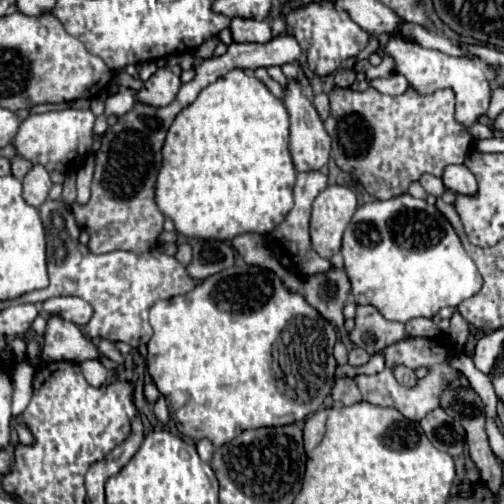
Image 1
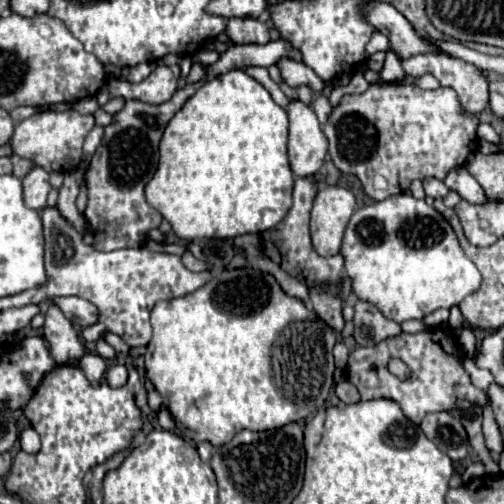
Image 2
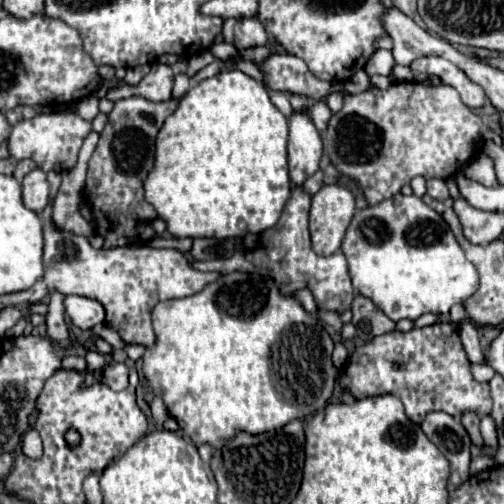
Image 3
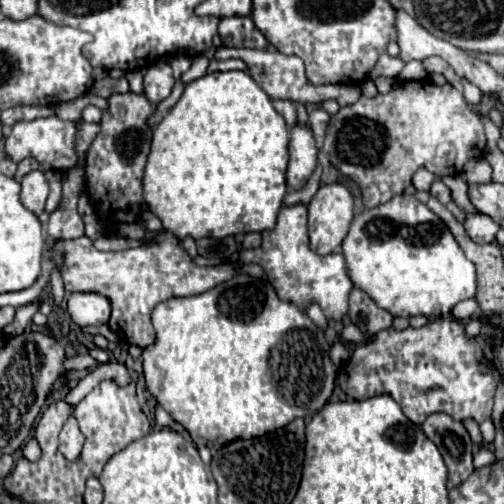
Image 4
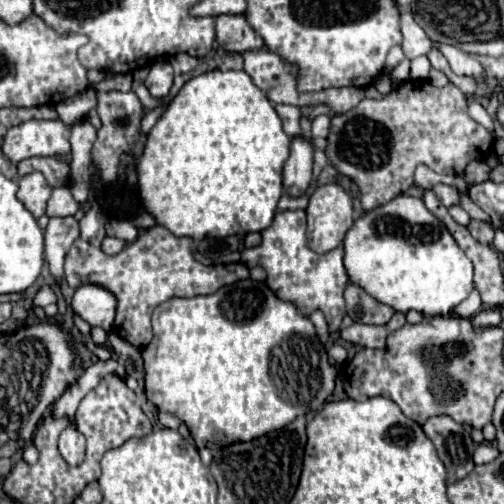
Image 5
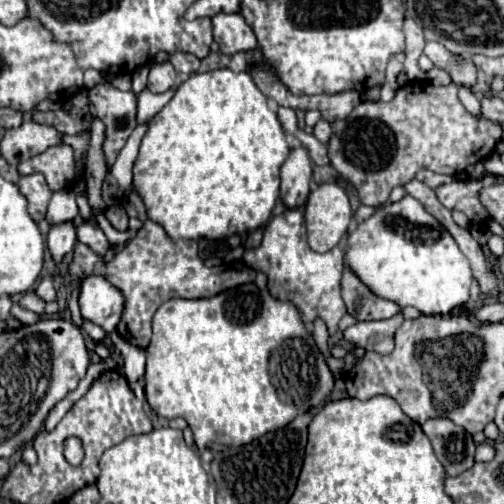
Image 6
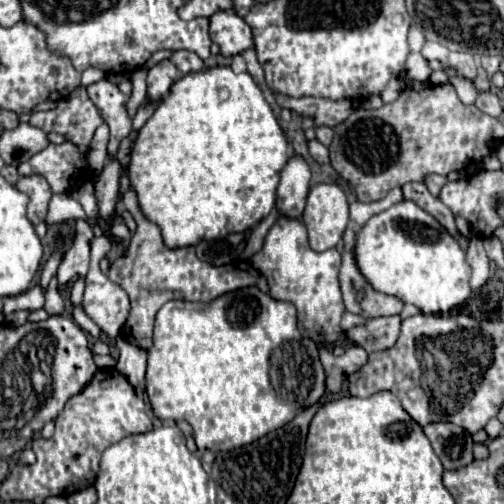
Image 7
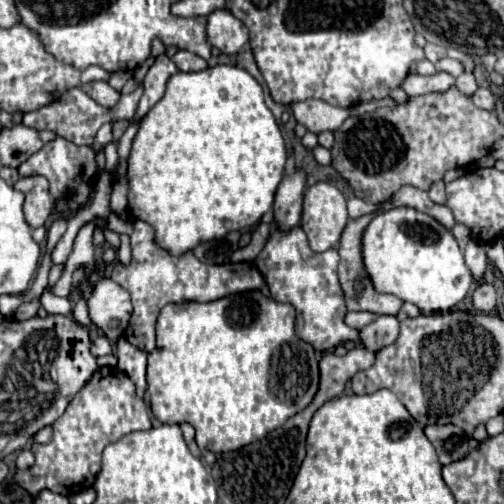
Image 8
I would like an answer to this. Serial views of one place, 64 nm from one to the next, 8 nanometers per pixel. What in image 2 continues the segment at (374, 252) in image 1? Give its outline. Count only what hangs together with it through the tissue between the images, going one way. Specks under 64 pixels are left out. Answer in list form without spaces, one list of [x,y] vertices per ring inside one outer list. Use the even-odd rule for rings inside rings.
[[[396,194],[358,208],[344,232],[340,254],[352,280],[352,292],[360,300],[376,304],[384,316],[398,324],[410,318],[424,318],[438,308],[458,306],[482,282],[478,268],[460,248],[444,216],[410,194]]]

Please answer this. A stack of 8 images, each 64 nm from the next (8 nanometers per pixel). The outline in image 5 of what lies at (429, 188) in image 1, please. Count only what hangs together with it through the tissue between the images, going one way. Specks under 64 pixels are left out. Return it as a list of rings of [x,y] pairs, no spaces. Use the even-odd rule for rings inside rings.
[[[436,184],[436,186],[432,188],[432,192],[438,196],[438,200],[440,200],[444,206],[458,204],[458,192],[456,192],[456,188],[452,188],[452,186],[446,186],[446,184]]]

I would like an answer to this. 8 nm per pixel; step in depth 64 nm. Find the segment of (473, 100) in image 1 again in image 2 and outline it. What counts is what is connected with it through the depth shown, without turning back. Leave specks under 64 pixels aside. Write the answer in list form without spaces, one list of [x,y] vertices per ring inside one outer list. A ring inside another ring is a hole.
[[[432,52],[432,54],[416,54],[416,56],[410,56],[406,60],[400,60],[406,76],[412,76],[412,78],[422,78],[426,74],[432,74],[440,86],[450,86],[456,90],[458,98],[460,98],[460,106],[462,106],[462,112],[466,116],[476,116],[480,114],[486,106],[488,106],[488,80],[484,78],[484,70],[474,66],[474,64],[468,64],[468,62],[462,62],[462,60],[456,60],[452,56],[446,56],[442,52]]]

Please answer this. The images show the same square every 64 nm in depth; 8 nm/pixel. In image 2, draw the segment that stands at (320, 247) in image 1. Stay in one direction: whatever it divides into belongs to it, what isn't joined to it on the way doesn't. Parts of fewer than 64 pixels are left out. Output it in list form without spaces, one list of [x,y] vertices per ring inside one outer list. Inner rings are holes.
[[[322,186],[314,198],[310,234],[312,246],[320,256],[336,256],[350,216],[356,210],[356,198],[342,186]]]

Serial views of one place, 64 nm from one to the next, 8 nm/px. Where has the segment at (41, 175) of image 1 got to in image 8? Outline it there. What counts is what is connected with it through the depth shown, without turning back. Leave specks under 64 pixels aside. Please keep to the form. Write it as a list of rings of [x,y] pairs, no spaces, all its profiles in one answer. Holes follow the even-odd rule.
[[[28,176],[28,178],[20,178],[14,184],[14,188],[26,196],[24,200],[26,222],[32,228],[46,224],[54,206],[54,198],[48,192],[48,180],[44,180],[42,176]]]

